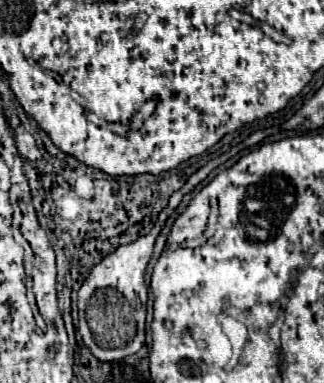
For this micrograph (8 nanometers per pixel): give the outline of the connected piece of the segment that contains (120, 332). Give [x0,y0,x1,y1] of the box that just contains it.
[78,170,208,362]

